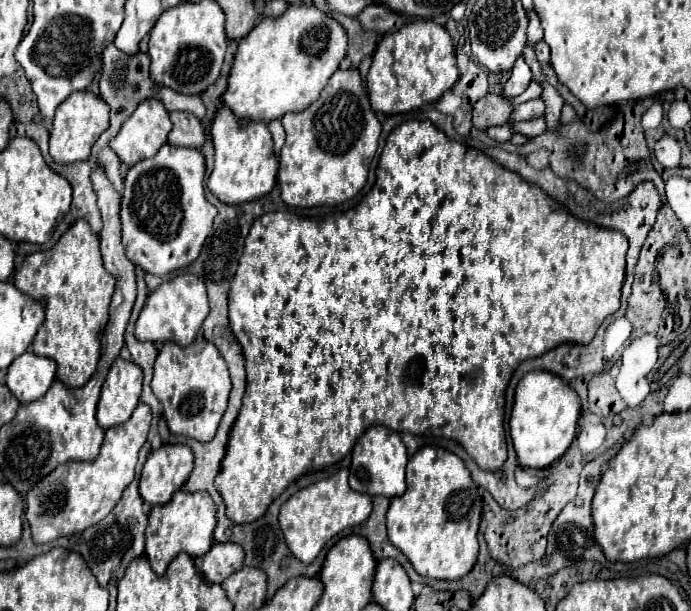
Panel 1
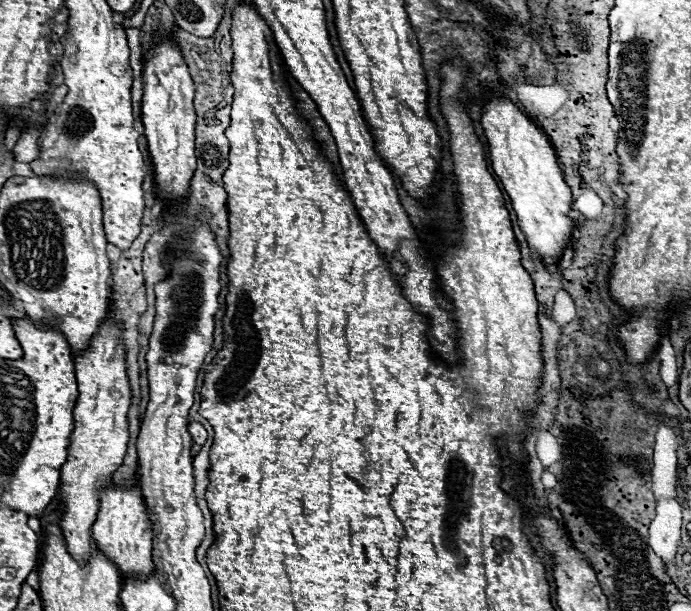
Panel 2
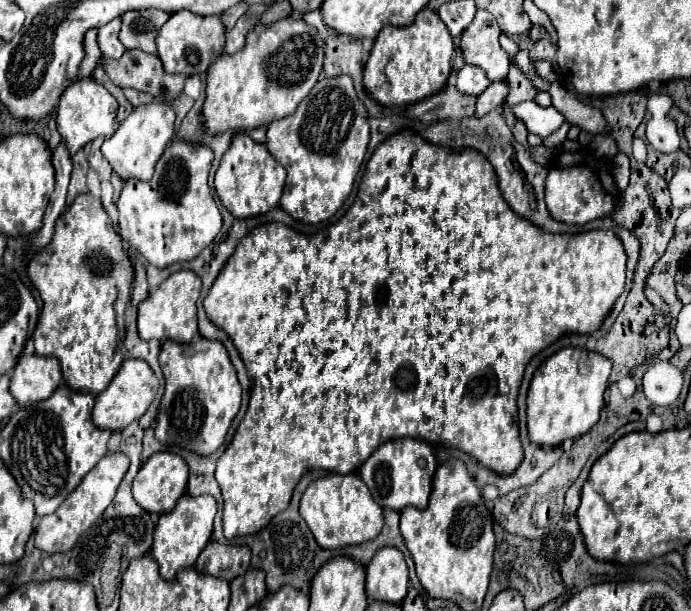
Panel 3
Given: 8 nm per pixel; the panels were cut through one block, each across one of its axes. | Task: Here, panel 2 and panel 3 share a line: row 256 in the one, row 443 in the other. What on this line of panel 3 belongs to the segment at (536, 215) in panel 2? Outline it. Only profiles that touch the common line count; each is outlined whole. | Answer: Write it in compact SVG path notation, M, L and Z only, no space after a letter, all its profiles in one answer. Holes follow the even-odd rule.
M568 346L550 356L532 376L528 390L528 436L538 446L560 446L568 438L586 434L600 418L604 406L604 392L608 388L608 376L612 372L612 360L602 354ZM582 358L582 372L580 372Z

